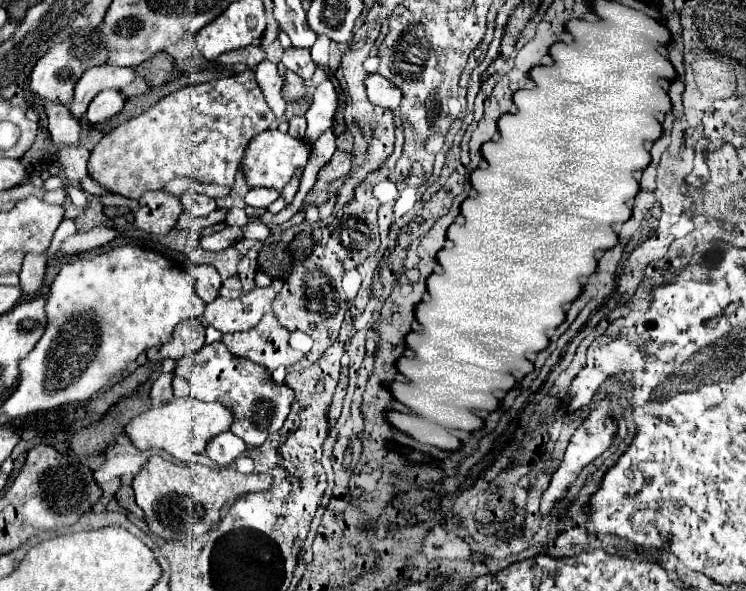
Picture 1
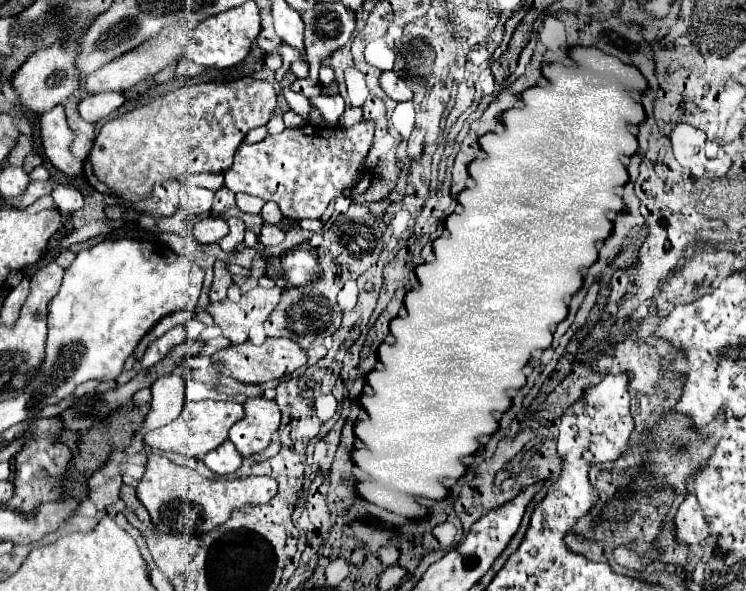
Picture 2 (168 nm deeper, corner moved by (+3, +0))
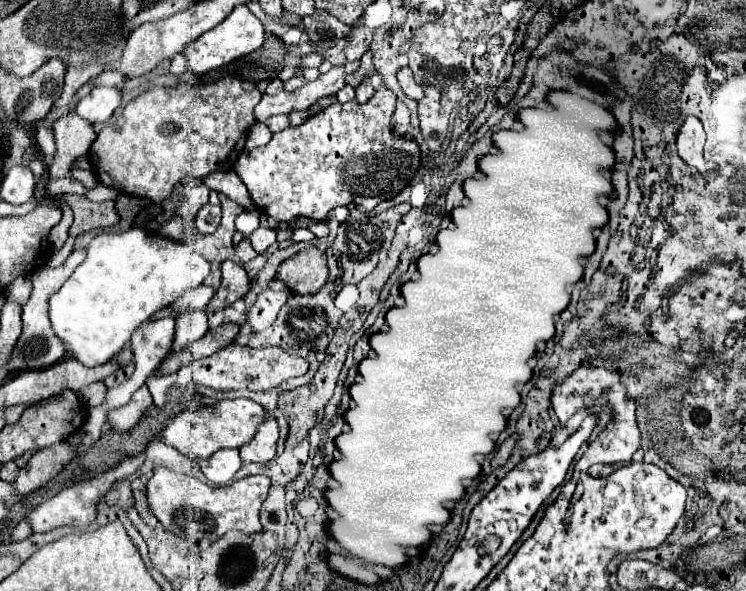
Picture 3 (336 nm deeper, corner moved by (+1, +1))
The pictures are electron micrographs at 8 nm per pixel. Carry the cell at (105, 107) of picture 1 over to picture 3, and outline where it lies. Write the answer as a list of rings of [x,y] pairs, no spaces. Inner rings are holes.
[[[93,88],[91,94],[79,100],[75,112],[89,120],[91,124],[95,122],[107,122],[113,112],[121,104],[121,92],[117,88]]]

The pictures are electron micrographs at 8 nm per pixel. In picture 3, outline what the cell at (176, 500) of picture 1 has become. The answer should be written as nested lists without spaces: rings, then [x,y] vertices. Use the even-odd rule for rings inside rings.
[[[157,466],[147,482],[147,498],[155,518],[163,524],[165,530],[187,540],[219,540],[227,530],[243,530],[247,534],[261,530],[259,508],[267,498],[269,488],[271,480],[265,474],[245,476],[227,486],[211,486],[187,474]]]

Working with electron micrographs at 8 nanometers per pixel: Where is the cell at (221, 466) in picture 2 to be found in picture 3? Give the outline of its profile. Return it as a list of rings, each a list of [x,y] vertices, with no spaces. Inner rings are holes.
[[[239,448],[235,450],[217,450],[211,458],[207,460],[199,460],[203,474],[207,476],[207,480],[223,484],[229,482],[237,470],[241,468],[241,458],[239,458]]]

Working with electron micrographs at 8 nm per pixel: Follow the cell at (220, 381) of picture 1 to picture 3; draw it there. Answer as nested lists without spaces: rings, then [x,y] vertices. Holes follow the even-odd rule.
[[[267,416],[265,422],[257,428],[251,442],[247,442],[239,448],[241,460],[245,460],[245,462],[269,462],[269,460],[273,460],[277,438],[279,438],[277,420]]]

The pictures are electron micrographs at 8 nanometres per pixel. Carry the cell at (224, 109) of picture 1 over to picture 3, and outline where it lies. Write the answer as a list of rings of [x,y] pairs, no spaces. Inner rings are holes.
[[[235,76],[223,78],[217,84],[195,88],[193,84],[179,84],[177,88],[153,88],[139,98],[131,100],[115,126],[105,126],[91,146],[89,162],[99,184],[115,188],[125,194],[163,202],[173,186],[185,176],[205,178],[217,170],[229,170],[245,148],[247,134],[255,124],[253,108],[259,104],[261,92],[253,82]]]

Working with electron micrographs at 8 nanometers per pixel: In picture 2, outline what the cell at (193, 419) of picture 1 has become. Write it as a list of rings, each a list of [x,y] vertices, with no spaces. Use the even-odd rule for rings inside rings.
[[[205,399],[205,401],[185,401],[181,415],[171,421],[169,425],[163,425],[159,429],[153,429],[149,433],[143,435],[145,443],[149,447],[161,449],[161,451],[173,451],[173,453],[181,453],[185,457],[197,457],[203,459],[209,451],[217,449],[221,443],[225,443],[227,431],[245,417],[245,409],[241,403],[237,401],[213,401],[213,399]]]

